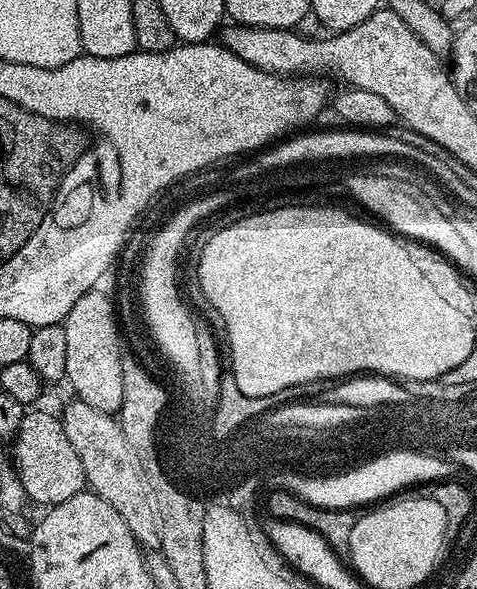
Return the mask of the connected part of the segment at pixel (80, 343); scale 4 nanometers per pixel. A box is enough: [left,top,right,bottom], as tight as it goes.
[62,290,126,414]

